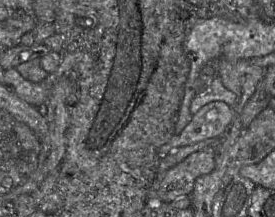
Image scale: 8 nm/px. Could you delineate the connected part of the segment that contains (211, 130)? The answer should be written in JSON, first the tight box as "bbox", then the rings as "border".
{"bbox":[159,101,233,158],"border":[[[213,101],[201,107],[186,127],[178,135],[173,135],[163,144],[159,158],[165,157],[172,150],[194,144],[206,139],[220,138],[229,128],[233,119],[232,108],[223,101]]]}

